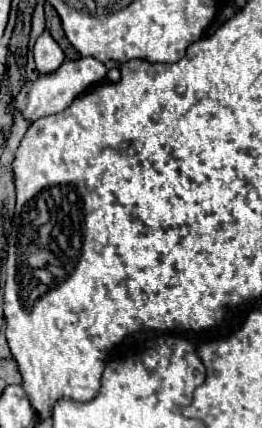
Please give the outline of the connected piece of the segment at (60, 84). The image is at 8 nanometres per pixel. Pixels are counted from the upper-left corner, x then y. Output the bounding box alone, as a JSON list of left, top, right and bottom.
[24,56,108,122]

